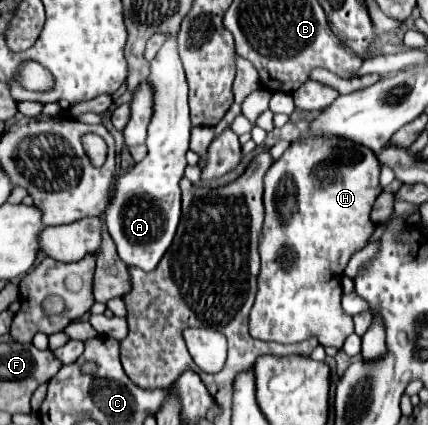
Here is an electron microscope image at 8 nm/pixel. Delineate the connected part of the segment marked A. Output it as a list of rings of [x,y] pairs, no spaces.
[[[167,34],[165,44],[157,52],[157,56],[151,60],[151,74],[147,80],[151,82],[151,88],[153,88],[153,108],[155,108],[155,114],[151,116],[151,124],[149,124],[149,136],[146,140],[149,154],[143,158],[143,162],[136,163],[131,172],[119,176],[115,190],[111,194],[111,200],[107,204],[107,210],[105,210],[105,224],[107,224],[111,238],[117,244],[117,252],[123,258],[123,262],[127,266],[139,266],[141,270],[151,272],[155,270],[161,256],[171,246],[179,218],[181,218],[179,180],[183,178],[183,170],[187,166],[185,152],[189,150],[189,134],[191,134],[191,120],[189,120],[189,106],[187,106],[187,80],[185,80],[185,72],[183,72],[179,54],[177,54],[175,36]]]

